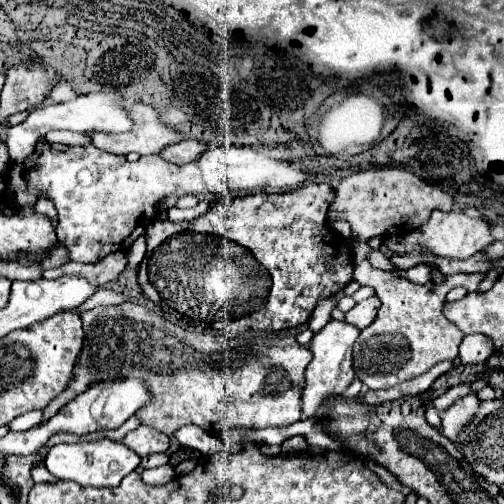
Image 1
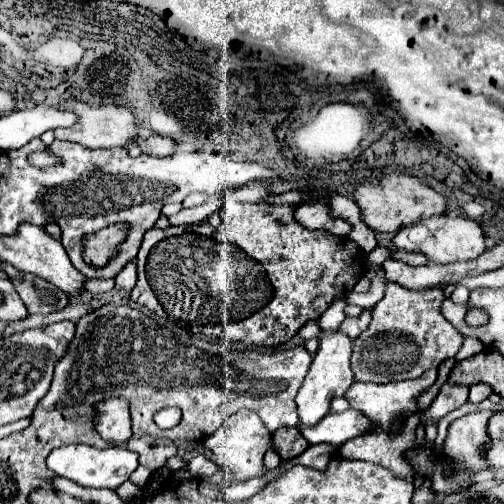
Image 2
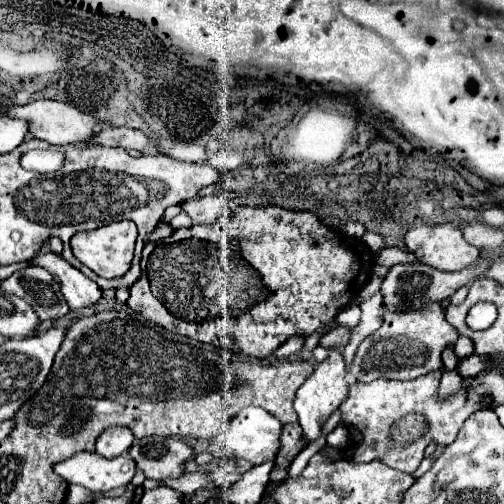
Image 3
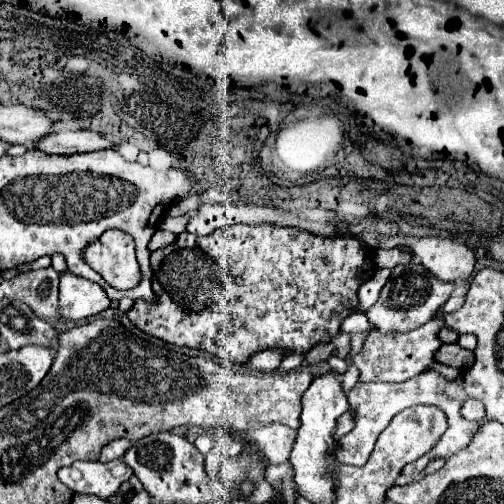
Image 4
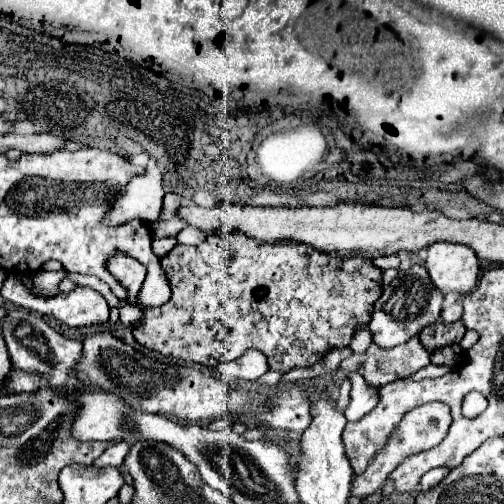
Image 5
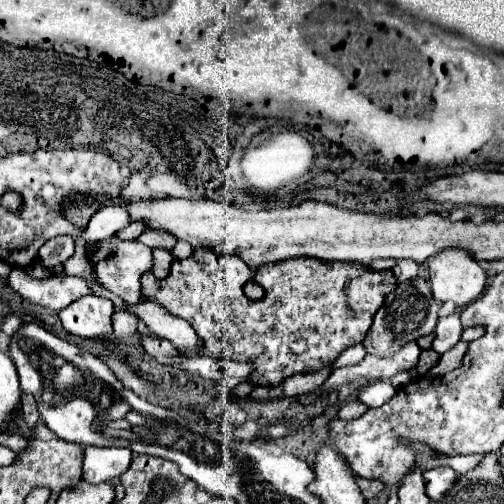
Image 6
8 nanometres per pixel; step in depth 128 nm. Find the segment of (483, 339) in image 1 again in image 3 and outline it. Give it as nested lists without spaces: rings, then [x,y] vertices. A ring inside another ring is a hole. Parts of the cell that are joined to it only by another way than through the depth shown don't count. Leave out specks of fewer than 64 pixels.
[[[460,336],[458,338],[458,344],[454,346],[454,354],[462,360],[462,358],[466,358],[466,356],[470,356],[470,354],[474,354],[474,344],[472,344],[472,340],[468,340],[466,336]]]

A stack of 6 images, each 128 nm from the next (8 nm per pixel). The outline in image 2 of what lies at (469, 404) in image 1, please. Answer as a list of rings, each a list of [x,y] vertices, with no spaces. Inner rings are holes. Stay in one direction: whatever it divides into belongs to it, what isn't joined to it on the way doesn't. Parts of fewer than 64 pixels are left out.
[[[478,410],[454,420],[448,426],[444,452],[448,452],[452,460],[458,460],[458,464],[464,464],[464,468],[472,472],[476,472],[478,468],[486,468],[482,454],[484,454],[484,446],[488,444],[488,436],[484,428],[488,416],[492,416],[490,410]]]

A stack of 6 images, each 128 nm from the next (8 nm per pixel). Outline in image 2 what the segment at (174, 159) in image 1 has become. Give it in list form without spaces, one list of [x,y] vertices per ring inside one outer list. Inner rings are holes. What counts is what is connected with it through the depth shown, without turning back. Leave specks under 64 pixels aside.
[[[148,136],[148,138],[138,140],[136,144],[142,148],[144,154],[150,154],[156,158],[166,158],[176,152],[176,142],[164,136]]]

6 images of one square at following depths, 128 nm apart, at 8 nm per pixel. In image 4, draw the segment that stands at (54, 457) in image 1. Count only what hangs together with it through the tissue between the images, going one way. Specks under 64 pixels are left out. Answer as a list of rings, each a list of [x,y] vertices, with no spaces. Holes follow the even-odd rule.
[[[122,458],[112,460],[112,462],[108,462],[108,464],[104,464],[104,462],[76,462],[76,464],[70,464],[70,466],[64,466],[64,468],[58,470],[58,478],[60,478],[72,492],[78,492],[78,494],[94,494],[94,496],[98,496],[98,498],[102,498],[102,500],[108,500],[110,496],[114,496],[114,494],[120,490],[120,486],[122,486],[126,480],[130,480],[132,474],[134,474],[132,468],[126,466],[126,464],[122,462]]]

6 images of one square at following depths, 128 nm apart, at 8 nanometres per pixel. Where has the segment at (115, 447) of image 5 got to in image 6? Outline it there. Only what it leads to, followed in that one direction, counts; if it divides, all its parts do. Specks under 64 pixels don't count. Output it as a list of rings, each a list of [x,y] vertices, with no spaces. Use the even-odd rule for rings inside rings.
[[[88,446],[84,448],[84,474],[82,478],[90,484],[100,484],[122,476],[132,460],[130,448],[98,448]]]

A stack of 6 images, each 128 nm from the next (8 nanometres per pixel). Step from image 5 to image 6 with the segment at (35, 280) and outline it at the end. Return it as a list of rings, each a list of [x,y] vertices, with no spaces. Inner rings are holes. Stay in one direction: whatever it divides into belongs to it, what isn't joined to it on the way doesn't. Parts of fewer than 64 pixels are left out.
[[[140,302],[136,306],[126,304],[126,308],[138,318],[142,318],[142,322],[148,326],[150,332],[154,332],[156,336],[168,338],[178,352],[194,354],[198,350],[200,340],[188,320],[168,314],[162,306],[154,302]]]

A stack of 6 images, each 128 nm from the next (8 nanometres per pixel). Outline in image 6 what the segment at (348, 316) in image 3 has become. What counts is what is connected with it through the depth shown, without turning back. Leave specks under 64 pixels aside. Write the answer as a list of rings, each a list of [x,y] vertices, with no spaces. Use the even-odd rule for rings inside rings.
[[[360,342],[360,344],[350,346],[346,352],[342,352],[334,364],[336,364],[336,368],[340,368],[340,366],[344,366],[344,364],[356,364],[356,362],[360,362],[364,356],[366,356],[366,350],[364,350],[364,344]]]

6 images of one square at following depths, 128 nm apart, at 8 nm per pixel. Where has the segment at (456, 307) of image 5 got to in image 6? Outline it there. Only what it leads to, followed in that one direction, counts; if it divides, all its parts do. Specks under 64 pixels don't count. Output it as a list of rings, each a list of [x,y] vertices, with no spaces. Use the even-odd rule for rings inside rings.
[[[454,312],[450,316],[444,316],[438,320],[438,326],[436,326],[436,340],[432,344],[432,348],[440,354],[448,352],[458,340],[460,340],[460,334],[462,334],[462,324],[460,324],[460,314]]]

